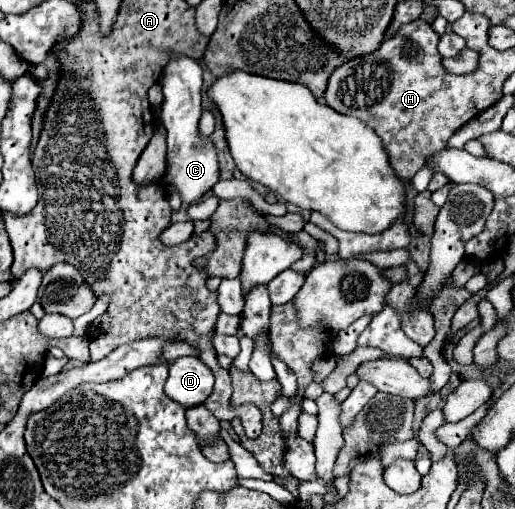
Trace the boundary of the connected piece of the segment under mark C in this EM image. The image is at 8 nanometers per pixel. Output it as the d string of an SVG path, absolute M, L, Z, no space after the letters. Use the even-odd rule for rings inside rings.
M187 56L173 58L163 70L163 106L161 124L167 130L167 172L165 182L175 186L183 204L197 204L219 182L219 158L211 136L199 134L201 118L201 66Z

